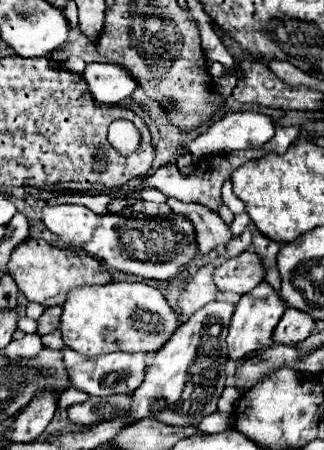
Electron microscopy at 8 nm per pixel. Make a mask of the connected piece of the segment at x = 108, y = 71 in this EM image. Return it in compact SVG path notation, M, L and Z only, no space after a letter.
M88 63L82 77L92 97L102 105L114 105L128 99L138 85L126 69L114 63Z

